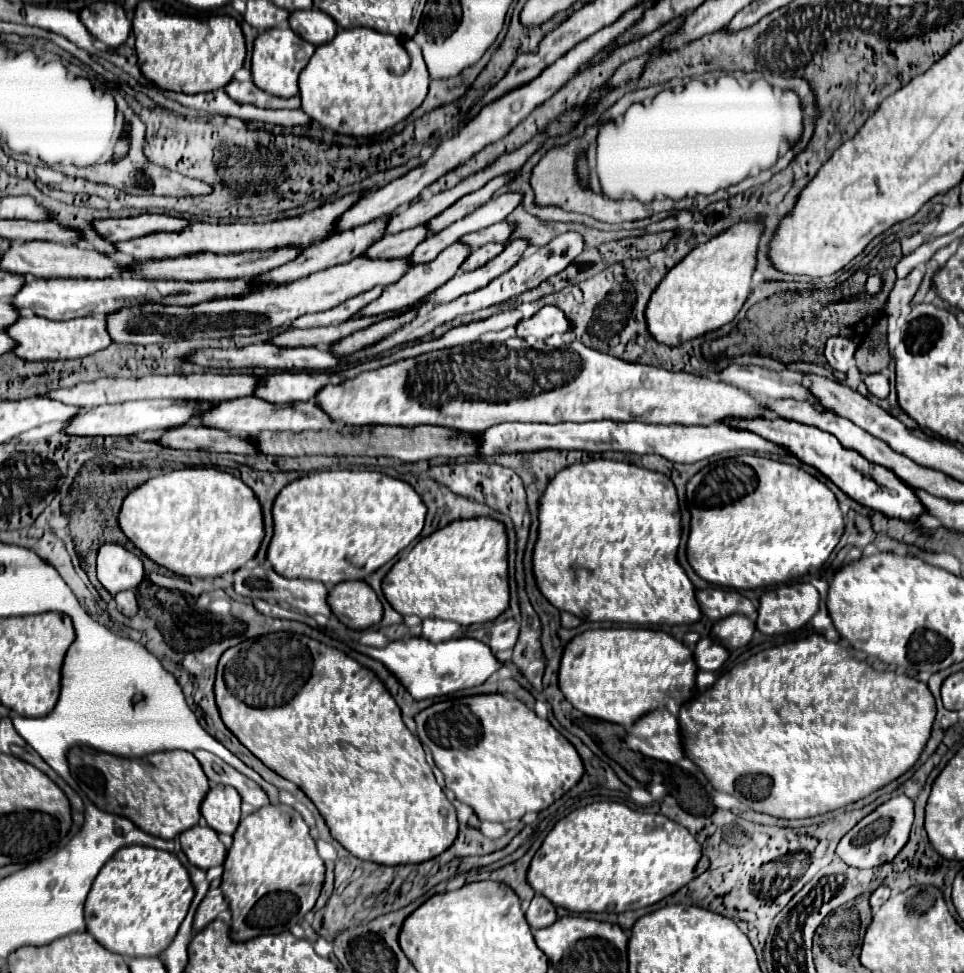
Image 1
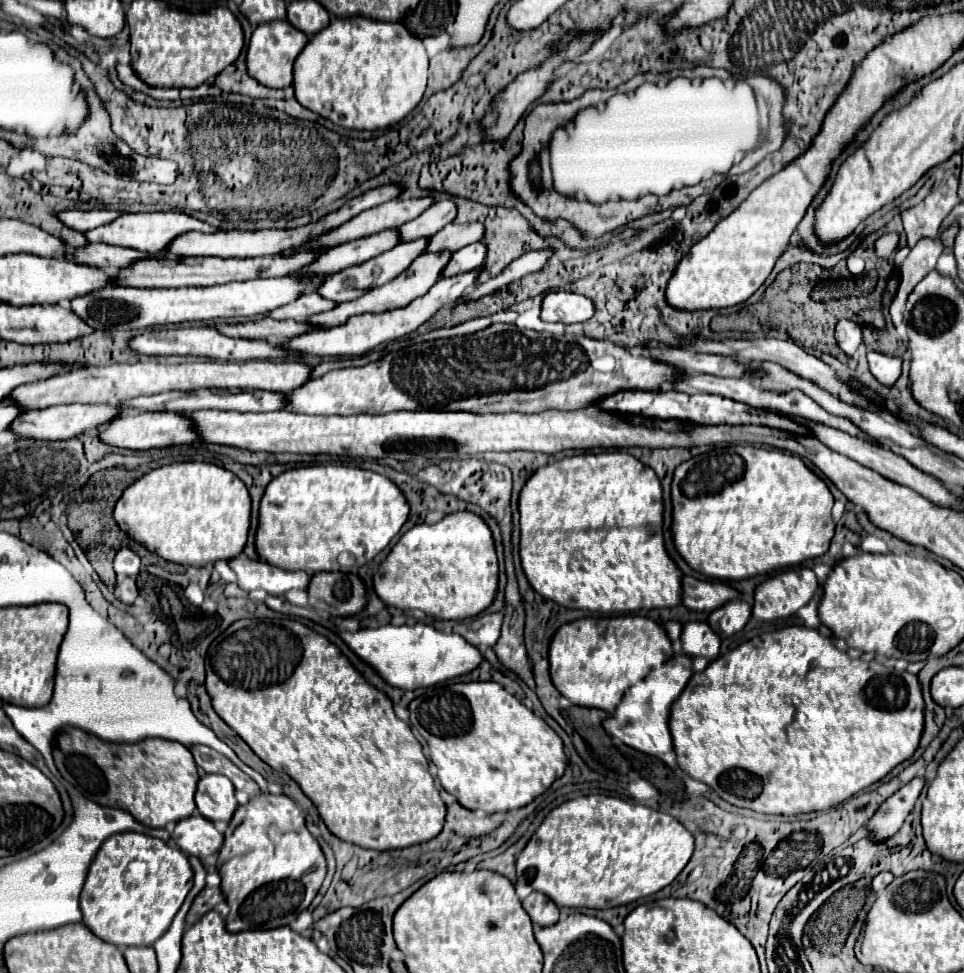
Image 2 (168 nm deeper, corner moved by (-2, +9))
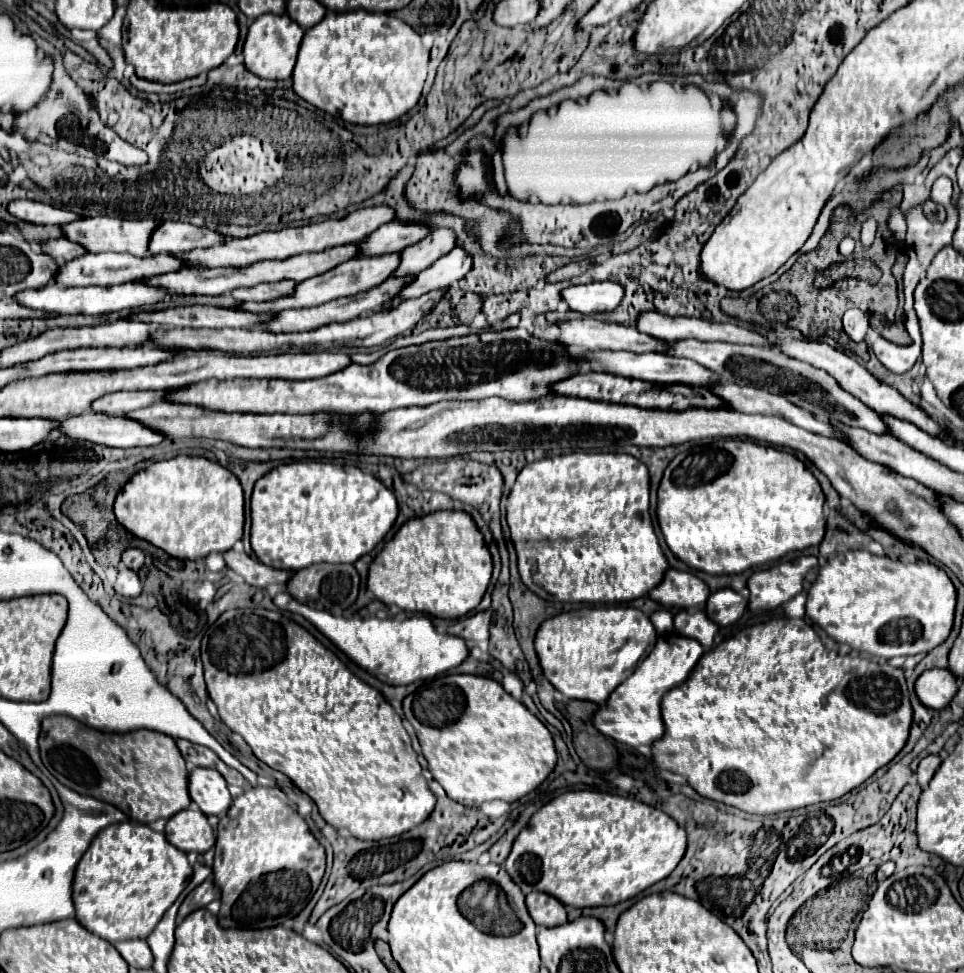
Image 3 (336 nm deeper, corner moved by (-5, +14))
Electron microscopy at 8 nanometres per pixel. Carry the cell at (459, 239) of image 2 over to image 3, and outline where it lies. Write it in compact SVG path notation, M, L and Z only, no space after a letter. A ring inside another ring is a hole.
M448 228L434 230L432 234L428 234L420 242L406 246L400 252L400 264L392 272L392 276L400 278L400 276L408 276L408 274L418 274L418 272L426 270L438 258L448 254L454 246L456 246L454 232L450 232Z

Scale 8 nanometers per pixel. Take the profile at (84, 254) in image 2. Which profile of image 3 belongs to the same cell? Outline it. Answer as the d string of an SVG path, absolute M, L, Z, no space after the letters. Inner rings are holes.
M54 238L54 240L42 242L42 252L48 254L50 258L54 258L58 264L86 254L86 250L82 250L82 246L66 240L66 238Z

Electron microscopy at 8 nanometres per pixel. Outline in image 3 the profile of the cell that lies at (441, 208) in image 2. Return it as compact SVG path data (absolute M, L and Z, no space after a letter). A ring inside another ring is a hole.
M388 222L358 242L358 254L380 256L380 254L398 252L398 250L404 250L406 246L422 240L428 232L430 230L422 224Z

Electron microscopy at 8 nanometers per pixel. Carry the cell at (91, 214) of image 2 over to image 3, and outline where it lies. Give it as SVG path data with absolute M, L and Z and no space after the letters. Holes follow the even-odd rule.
M12 200L8 204L8 212L22 220L22 222L30 222L30 224L66 224L72 222L74 218L80 218L78 214L70 212L70 210L62 210L62 208L54 208L48 206L44 202L36 202L36 200Z

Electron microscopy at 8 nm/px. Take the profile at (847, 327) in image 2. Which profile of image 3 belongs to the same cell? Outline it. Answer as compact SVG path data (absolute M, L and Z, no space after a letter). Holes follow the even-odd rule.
M850 308L844 314L844 330L854 342L862 342L868 328L870 328L870 316L868 312L862 312L860 308Z

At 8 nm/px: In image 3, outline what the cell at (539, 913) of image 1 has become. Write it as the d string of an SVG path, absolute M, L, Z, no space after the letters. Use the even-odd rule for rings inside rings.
M528 894L526 906L536 926L554 928L566 924L566 908L556 898L550 898L550 894Z

